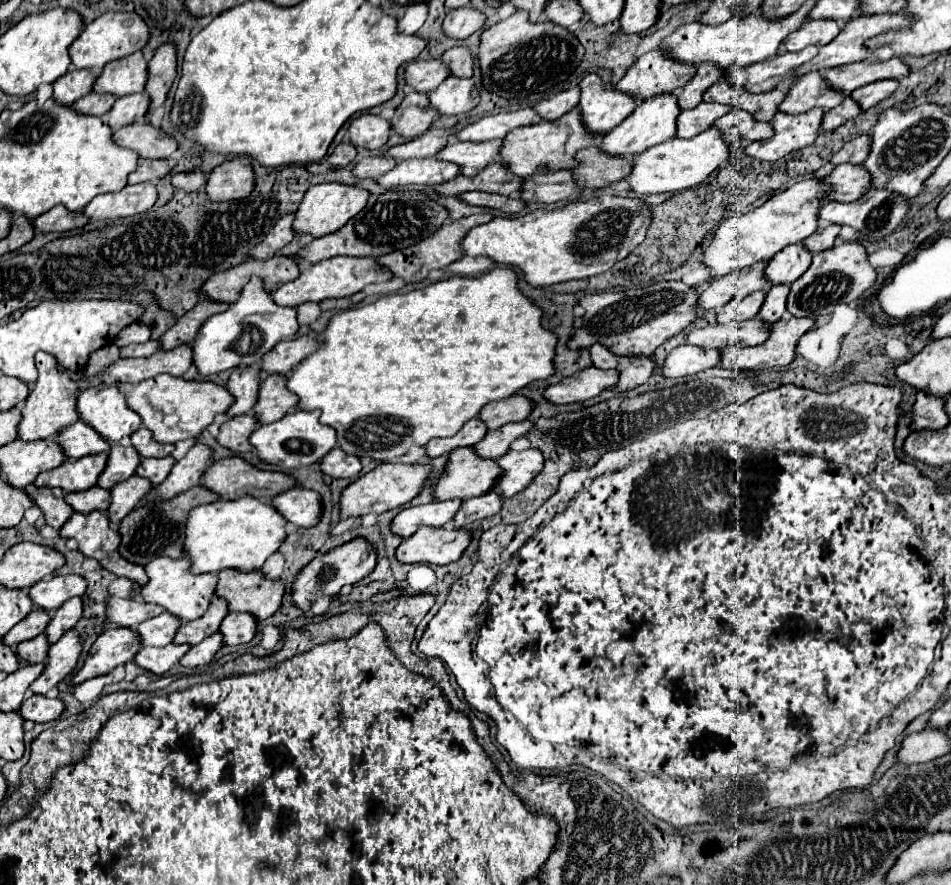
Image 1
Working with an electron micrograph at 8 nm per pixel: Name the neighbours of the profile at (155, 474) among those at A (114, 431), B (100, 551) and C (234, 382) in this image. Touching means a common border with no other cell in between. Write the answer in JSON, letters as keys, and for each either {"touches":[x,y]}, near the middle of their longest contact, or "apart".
{"A":"apart","B":"apart","C":"apart"}

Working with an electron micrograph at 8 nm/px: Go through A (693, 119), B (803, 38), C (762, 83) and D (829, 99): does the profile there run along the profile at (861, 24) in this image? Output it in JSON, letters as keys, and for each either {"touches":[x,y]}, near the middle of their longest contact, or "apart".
{"A":"apart","B":{"touches":[834,36]},"C":{"touches":[803,63]},"D":{"touches":[810,71]}}

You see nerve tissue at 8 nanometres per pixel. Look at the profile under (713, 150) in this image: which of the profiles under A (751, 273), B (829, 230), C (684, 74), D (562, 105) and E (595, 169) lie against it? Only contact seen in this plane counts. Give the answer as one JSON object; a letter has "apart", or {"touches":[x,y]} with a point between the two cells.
{"A":"apart","B":"apart","C":"apart","D":"apart","E":{"touches":[630,168]}}

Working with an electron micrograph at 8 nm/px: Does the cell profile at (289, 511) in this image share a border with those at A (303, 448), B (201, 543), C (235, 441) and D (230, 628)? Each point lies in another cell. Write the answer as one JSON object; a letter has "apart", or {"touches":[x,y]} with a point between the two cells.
{"A":"apart","B":{"touches":[278,512]},"C":"apart","D":"apart"}

